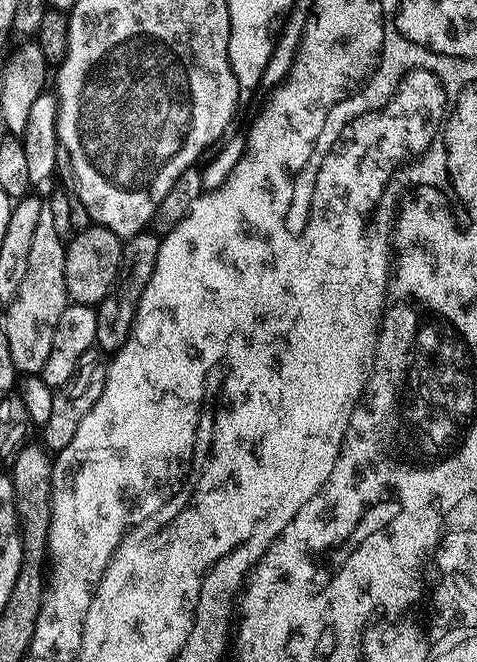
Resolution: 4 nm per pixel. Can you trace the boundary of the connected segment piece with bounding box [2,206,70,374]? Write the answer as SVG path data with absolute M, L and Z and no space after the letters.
M46 206L42 210L42 218L38 218L38 230L34 230L30 263L22 278L22 286L18 286L18 294L14 294L12 301L3 309L2 330L6 334L6 342L10 342L10 358L14 358L17 373L38 374L42 366L46 366L46 358L50 358L58 318L62 318L62 310L66 310L70 302L65 277L65 245L65 237L60 237L56 229L56 216L52 208Z

